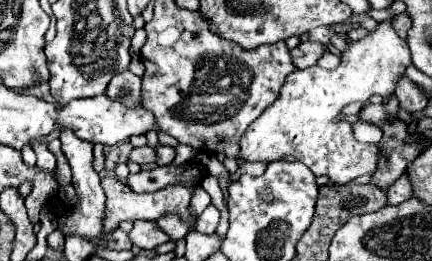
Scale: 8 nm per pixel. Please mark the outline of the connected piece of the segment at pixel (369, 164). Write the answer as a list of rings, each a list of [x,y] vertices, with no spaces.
[[[391,18],[377,24],[365,38],[351,42],[341,52],[341,64],[335,70],[311,66],[287,76],[279,98],[245,130],[239,148],[245,162],[275,162],[287,156],[303,162],[315,176],[329,176],[333,184],[345,186],[359,176],[371,176],[379,166],[375,144],[355,140],[351,122],[333,122],[345,104],[367,102],[373,94],[389,98],[397,80],[409,66],[409,46],[391,26]]]

